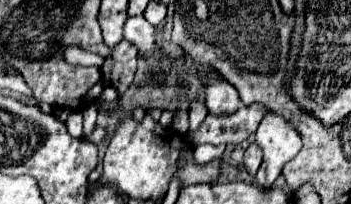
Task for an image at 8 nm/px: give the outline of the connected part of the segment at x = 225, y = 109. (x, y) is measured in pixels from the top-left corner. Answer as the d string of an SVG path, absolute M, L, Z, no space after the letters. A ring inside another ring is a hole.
M214 73L210 75L210 79L214 79L214 81L206 87L208 113L210 115L232 115L232 113L236 113L242 105L238 91L230 83L220 81L220 77L216 77Z

